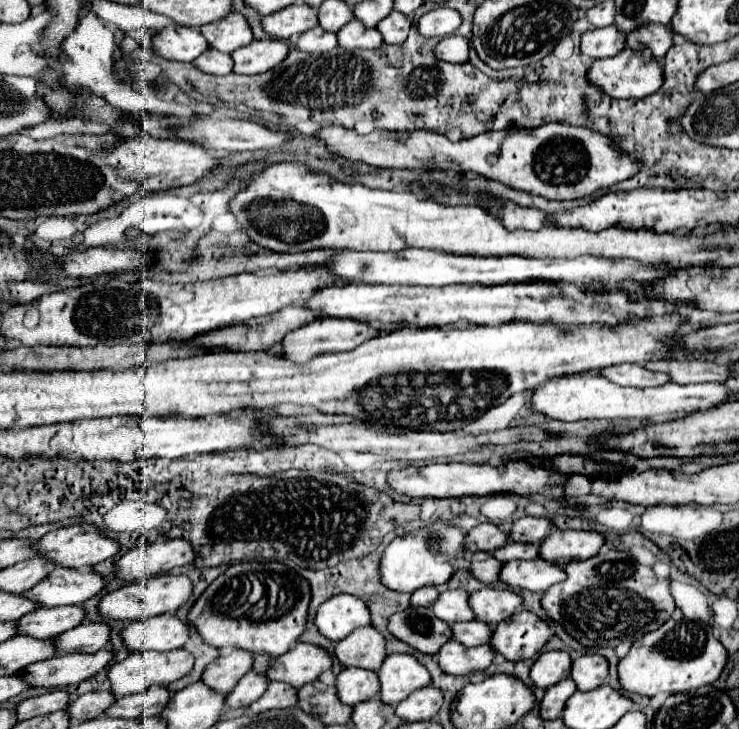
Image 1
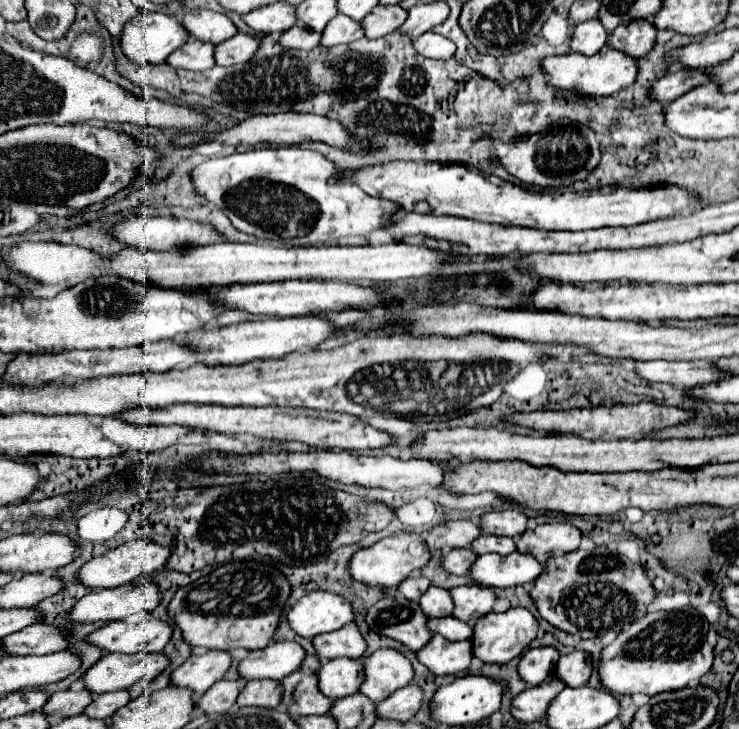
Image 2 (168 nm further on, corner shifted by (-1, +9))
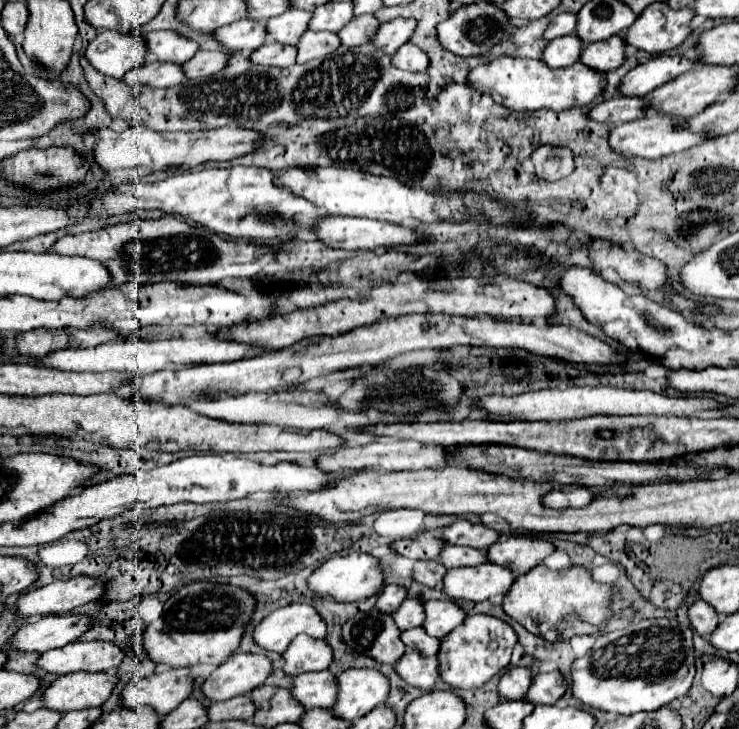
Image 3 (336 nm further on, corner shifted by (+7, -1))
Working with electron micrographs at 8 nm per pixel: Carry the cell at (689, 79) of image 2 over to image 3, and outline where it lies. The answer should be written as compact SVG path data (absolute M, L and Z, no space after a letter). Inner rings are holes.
M628 96L604 100L590 112L592 120L608 124L622 124L642 116L644 116L644 98L628 98Z

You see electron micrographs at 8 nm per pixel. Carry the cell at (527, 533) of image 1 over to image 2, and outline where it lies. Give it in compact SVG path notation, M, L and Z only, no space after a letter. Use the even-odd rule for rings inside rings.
M502 510L502 512L486 512L480 516L482 534L510 536L516 538L526 530L526 516L520 510Z

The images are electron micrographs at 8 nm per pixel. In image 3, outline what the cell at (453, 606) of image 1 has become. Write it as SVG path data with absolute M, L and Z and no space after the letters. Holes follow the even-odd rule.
M408 598L402 606L392 614L394 622L400 630L410 630L424 624L424 604L418 598Z

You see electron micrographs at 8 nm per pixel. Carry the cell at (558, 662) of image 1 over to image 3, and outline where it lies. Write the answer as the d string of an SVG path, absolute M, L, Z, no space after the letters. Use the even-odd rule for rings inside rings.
M510 668L500 678L500 698L504 700L522 700L532 684L532 670L530 668Z

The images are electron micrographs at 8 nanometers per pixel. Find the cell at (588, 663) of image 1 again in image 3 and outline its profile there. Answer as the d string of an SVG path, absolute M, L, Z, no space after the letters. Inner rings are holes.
M558 670L536 674L526 700L532 704L534 702L536 704L556 704L564 696L566 688L568 688L568 684Z

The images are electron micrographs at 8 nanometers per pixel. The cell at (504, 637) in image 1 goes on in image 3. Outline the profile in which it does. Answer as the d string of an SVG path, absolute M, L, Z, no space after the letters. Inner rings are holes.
M486 614L468 616L464 620L464 624L460 624L446 638L442 638L442 646L438 652L440 676L446 684L450 684L454 688L464 688L464 690L480 688L492 676L496 676L500 670L504 670L508 666L512 648L516 642L518 642L516 632L504 620L486 616Z

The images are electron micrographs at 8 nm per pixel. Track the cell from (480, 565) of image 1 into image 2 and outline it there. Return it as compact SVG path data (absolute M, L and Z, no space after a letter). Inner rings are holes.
M458 548L442 558L442 568L450 574L466 574L472 560L476 560L476 554L470 548Z

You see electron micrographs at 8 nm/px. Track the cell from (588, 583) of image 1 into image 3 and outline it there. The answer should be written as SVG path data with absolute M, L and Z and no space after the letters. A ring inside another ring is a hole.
M540 564L516 578L502 608L532 634L548 638L550 642L560 642L570 640L572 636L604 632L614 618L612 602L610 584L596 582L588 568L570 566L566 570L550 570Z

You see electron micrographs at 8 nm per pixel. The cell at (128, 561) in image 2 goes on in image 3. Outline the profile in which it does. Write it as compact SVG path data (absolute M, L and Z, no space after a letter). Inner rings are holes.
M72 576L24 594L16 608L20 616L64 614L104 596L104 582L92 576Z

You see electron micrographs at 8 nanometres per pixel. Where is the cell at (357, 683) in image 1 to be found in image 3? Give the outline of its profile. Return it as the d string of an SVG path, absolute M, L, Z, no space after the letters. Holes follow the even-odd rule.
M330 670L322 672L306 672L294 678L292 696L310 708L332 708L336 704L336 674Z

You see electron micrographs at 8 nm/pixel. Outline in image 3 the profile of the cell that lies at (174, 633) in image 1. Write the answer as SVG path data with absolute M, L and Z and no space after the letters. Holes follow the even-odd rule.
M72 642L44 652L38 660L38 666L54 674L108 672L118 668L124 656L126 654L114 642Z

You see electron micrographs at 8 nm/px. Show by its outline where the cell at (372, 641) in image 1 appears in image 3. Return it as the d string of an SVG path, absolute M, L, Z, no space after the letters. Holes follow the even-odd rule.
M300 634L284 652L284 660L286 660L284 672L296 676L302 672L328 670L332 658L334 658L332 646L328 646L326 640L316 640Z

